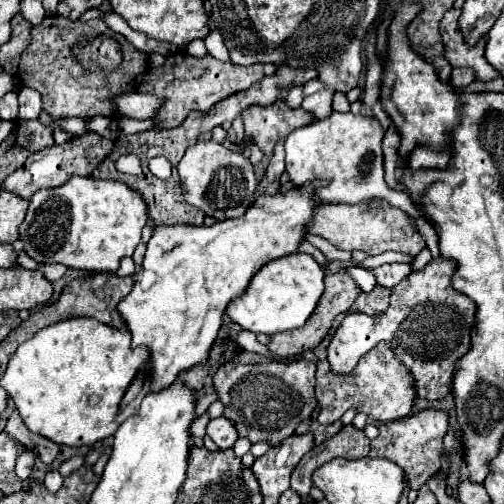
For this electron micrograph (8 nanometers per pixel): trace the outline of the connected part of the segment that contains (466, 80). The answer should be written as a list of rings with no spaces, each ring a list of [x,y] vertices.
[[[454,68],[451,73],[450,83],[454,87],[468,86],[475,81],[475,75],[470,68]]]

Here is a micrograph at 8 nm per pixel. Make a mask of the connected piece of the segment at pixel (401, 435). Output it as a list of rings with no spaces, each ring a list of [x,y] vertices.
[[[425,409],[419,413],[413,413],[411,417],[405,417],[405,421],[393,421],[379,425],[379,437],[371,441],[369,457],[387,457],[403,467],[407,473],[409,487],[413,491],[419,491],[431,475],[435,475],[441,467],[441,449],[443,449],[443,437],[447,435],[449,417],[445,411],[437,409]]]

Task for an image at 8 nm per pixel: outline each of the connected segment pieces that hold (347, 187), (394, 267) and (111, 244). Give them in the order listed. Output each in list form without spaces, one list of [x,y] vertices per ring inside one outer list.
[[[333,111],[327,119],[313,121],[303,129],[295,129],[285,139],[285,151],[287,151],[285,161],[291,183],[295,187],[303,187],[315,181],[331,181],[331,185],[317,189],[317,197],[321,201],[361,203],[377,197],[407,211],[407,215],[413,219],[425,217],[425,213],[421,213],[421,207],[415,205],[415,201],[405,191],[387,187],[383,171],[383,151],[381,151],[383,135],[385,129],[379,125],[375,117],[353,115],[351,111],[349,113]]]
[[[391,263],[391,265],[381,265],[377,269],[373,269],[373,275],[377,279],[377,285],[381,287],[395,287],[403,277],[407,277],[407,273],[411,273],[413,267],[411,263]]]
[[[73,177],[67,185],[39,189],[21,223],[25,253],[37,263],[61,263],[69,269],[115,273],[123,257],[131,257],[141,241],[141,231],[149,221],[143,195],[121,181],[99,181],[93,177]]]

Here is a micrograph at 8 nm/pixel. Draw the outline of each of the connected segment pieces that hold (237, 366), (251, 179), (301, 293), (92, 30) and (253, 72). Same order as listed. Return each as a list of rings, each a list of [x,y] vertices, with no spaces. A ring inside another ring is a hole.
[[[243,351],[239,357],[233,357],[219,367],[213,383],[219,393],[219,401],[225,405],[225,417],[235,423],[239,437],[247,437],[251,443],[269,441],[277,447],[283,439],[293,435],[297,425],[317,407],[315,363],[307,359],[279,363],[257,353]]]
[[[199,141],[191,149],[187,149],[185,157],[177,165],[177,171],[185,201],[193,207],[203,209],[209,217],[215,217],[217,221],[243,215],[247,207],[253,203],[259,185],[251,161],[243,153],[231,151],[215,141],[207,141],[207,143]]]
[[[293,253],[279,261],[271,261],[253,275],[247,291],[227,305],[227,317],[245,331],[267,335],[301,327],[323,293],[323,277],[323,267],[305,253]]]
[[[59,15],[45,17],[41,25],[31,29],[31,45],[23,51],[23,57],[19,61],[19,79],[23,85],[37,89],[43,97],[43,111],[51,117],[79,117],[79,119],[91,119],[95,115],[111,117],[111,97],[117,93],[123,93],[125,89],[133,89],[129,85],[135,85],[139,77],[145,75],[149,65],[149,55],[143,51],[137,51],[123,35],[113,33],[103,19],[91,19],[91,21],[71,21]],[[97,35],[113,37],[121,45],[123,63],[119,69],[109,73],[95,73],[91,75],[91,81],[87,77],[87,69],[75,59],[73,47],[77,43],[91,43]],[[111,73],[115,73],[115,83],[111,85]]]
[[[175,53],[175,55],[169,55],[161,67],[149,69],[147,77],[139,85],[139,93],[155,93],[155,95],[167,97],[167,101],[163,103],[163,109],[159,109],[159,113],[155,117],[159,119],[159,127],[177,127],[183,123],[183,119],[191,111],[211,109],[217,101],[221,101],[233,93],[247,91],[251,85],[255,85],[263,77],[273,75],[275,69],[277,69],[275,65],[263,65],[263,63],[239,67],[239,65],[231,65],[231,63],[221,63],[211,55],[197,59],[187,53]]]

